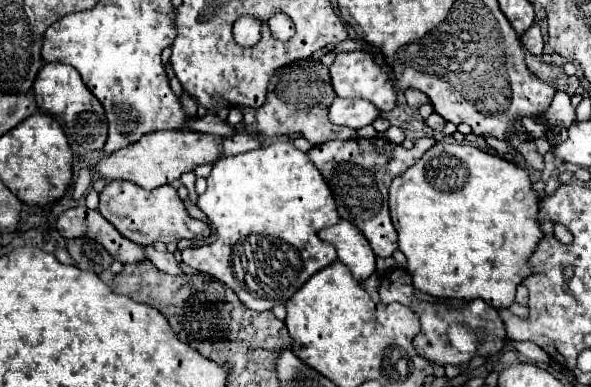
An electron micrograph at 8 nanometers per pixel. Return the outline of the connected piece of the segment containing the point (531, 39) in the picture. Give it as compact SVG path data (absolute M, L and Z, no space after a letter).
M532 24L532 26L522 34L520 40L522 40L522 44L524 44L532 54L536 54L536 56L542 54L544 42L542 42L542 32L540 32L540 26L538 26L538 24Z

